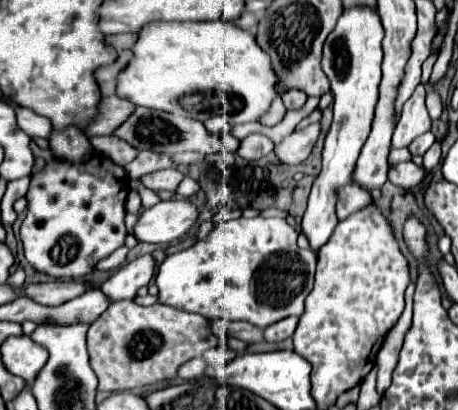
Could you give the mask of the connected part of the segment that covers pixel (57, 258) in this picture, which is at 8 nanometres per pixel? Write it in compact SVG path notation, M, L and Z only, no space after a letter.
M92 154L82 164L68 164L60 158L48 162L40 172L34 172L30 176L30 188L26 194L28 208L20 228L20 240L24 244L26 260L38 272L46 272L56 278L66 278L66 280L84 278L94 270L100 258L106 258L124 244L124 238L128 234L124 226L124 216L126 216L124 202L128 192L130 188L128 188L126 170L114 164L110 158L104 158L102 154Z

